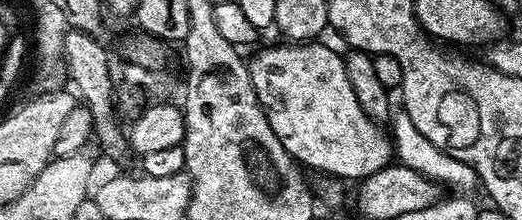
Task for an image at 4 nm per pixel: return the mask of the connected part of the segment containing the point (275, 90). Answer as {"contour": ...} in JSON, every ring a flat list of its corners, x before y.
{"contour":[[300,41,286,46,290,47,264,48,254,60,249,60,248,66,252,89,256,89,256,97,268,117,268,125,272,125,272,133,276,133,294,162,303,168,322,171,318,173,323,176,343,181,361,181,390,166,395,158,391,136,387,132,385,135,382,132,385,130,373,123,364,109,360,109,356,93,352,93,352,85,348,85,345,58,341,54,337,55,332,48,325,47,322,41]]}

